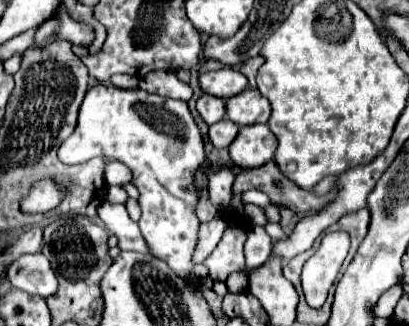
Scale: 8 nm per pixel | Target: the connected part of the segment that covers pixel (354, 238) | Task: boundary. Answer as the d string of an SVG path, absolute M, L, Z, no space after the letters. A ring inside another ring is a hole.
M361 209L361 211L355 211L355 213L343 215L343 219L337 223L337 229L349 233L349 237L351 237L351 249L349 249L347 259L345 259L345 265L349 265L353 261L359 243L367 235L367 225L369 225L369 211L367 209Z

